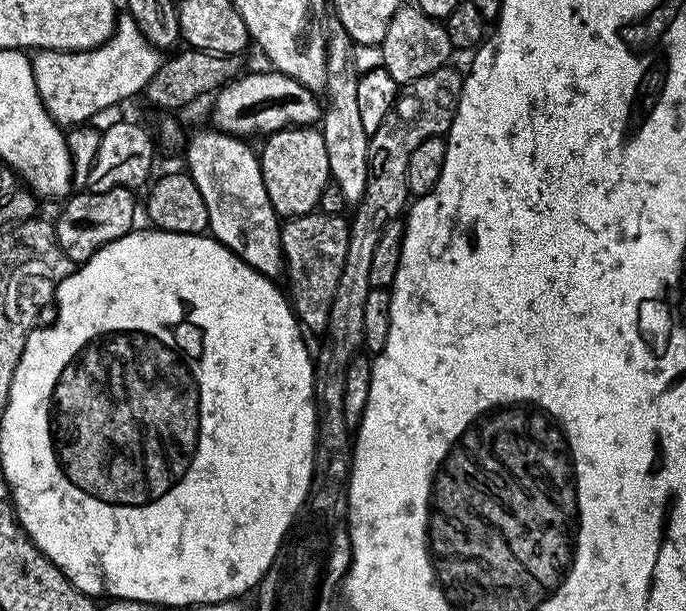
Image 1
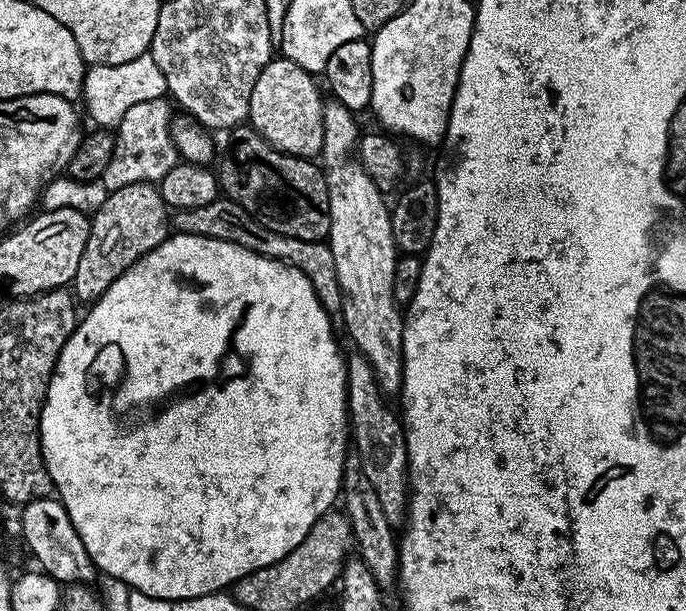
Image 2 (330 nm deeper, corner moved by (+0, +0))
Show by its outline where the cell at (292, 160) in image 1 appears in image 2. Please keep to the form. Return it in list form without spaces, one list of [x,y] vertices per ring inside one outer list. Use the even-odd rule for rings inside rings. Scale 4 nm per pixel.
[[[273,58],[258,74],[254,90],[250,90],[247,123],[272,148],[291,156],[316,158],[324,147],[324,105],[316,89],[313,73],[293,60]]]

